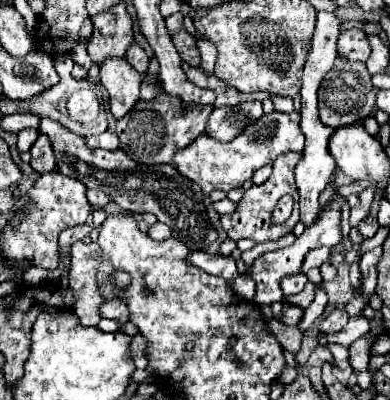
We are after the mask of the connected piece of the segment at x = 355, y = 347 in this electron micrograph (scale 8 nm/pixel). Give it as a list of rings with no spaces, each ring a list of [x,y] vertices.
[[[362,336],[358,338],[352,346],[350,346],[350,364],[354,370],[358,372],[368,372],[368,362],[370,362],[370,346],[372,340],[370,336]]]

